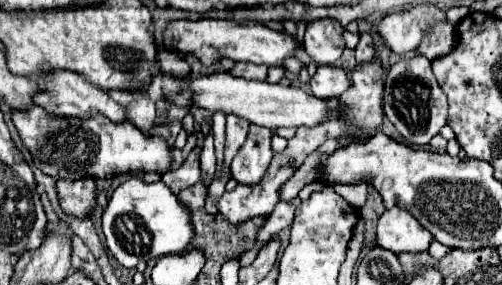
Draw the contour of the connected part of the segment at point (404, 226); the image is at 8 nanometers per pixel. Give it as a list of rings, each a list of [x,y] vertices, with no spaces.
[[[402,208],[386,210],[376,226],[376,244],[394,254],[428,250],[432,234],[418,224],[418,220]]]

